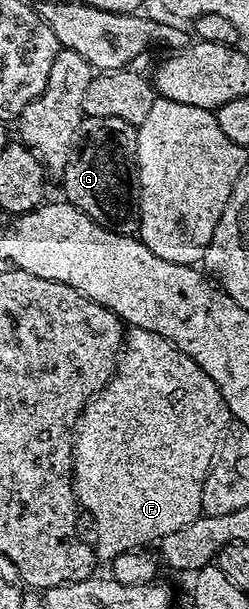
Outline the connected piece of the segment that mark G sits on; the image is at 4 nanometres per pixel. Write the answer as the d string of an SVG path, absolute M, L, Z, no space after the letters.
M114 116L85 117L62 175L63 197L71 206L77 206L83 214L90 216L90 220L94 220L102 228L119 234L135 235L140 229L140 173L136 163L137 152L136 127L131 126L129 122L118 120Z

